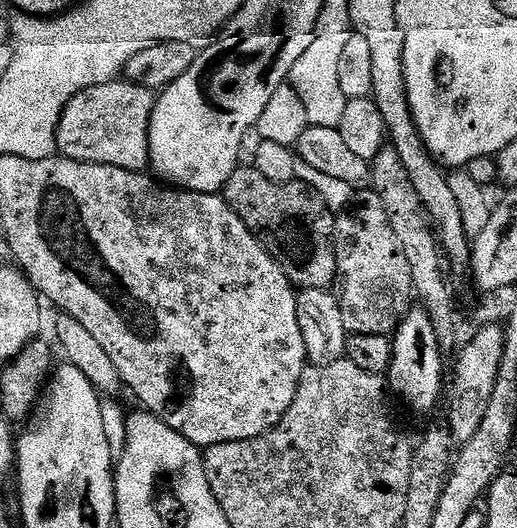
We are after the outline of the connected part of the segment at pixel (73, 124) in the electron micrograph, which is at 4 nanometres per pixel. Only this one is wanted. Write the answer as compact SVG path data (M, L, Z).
M113 81L82 89L66 105L60 118L56 146L65 159L114 165L143 172L149 166L148 130L157 96L150 89L127 81Z

